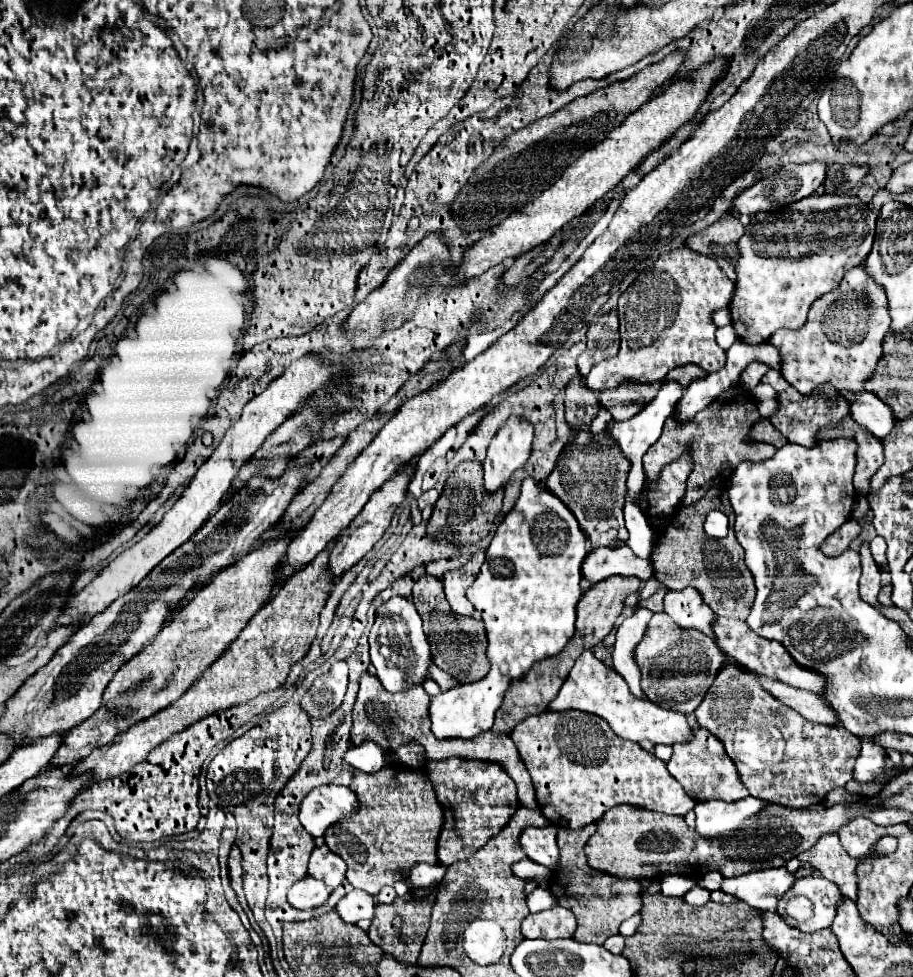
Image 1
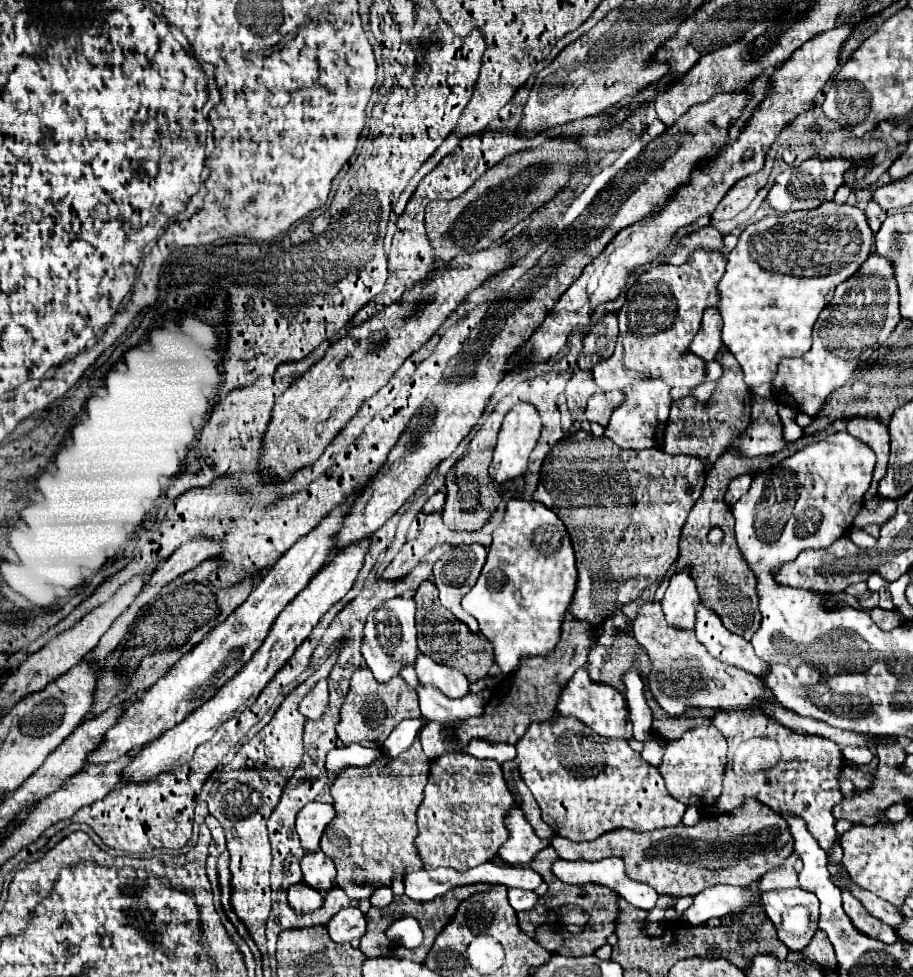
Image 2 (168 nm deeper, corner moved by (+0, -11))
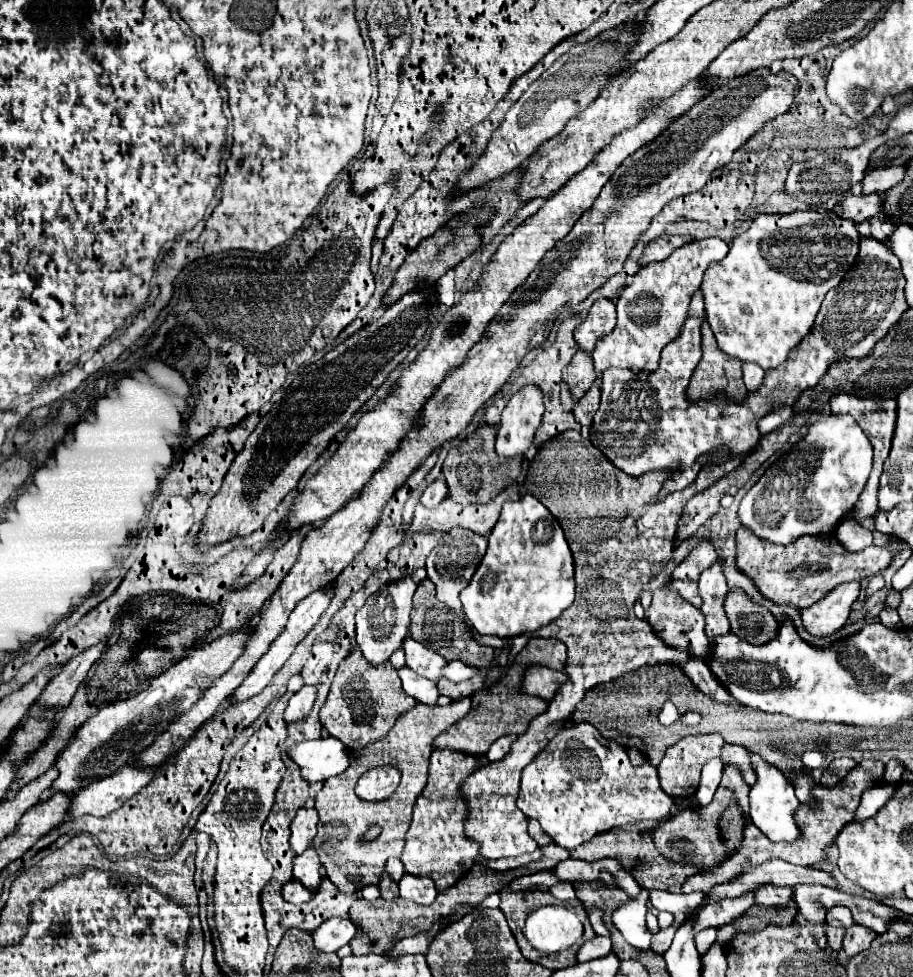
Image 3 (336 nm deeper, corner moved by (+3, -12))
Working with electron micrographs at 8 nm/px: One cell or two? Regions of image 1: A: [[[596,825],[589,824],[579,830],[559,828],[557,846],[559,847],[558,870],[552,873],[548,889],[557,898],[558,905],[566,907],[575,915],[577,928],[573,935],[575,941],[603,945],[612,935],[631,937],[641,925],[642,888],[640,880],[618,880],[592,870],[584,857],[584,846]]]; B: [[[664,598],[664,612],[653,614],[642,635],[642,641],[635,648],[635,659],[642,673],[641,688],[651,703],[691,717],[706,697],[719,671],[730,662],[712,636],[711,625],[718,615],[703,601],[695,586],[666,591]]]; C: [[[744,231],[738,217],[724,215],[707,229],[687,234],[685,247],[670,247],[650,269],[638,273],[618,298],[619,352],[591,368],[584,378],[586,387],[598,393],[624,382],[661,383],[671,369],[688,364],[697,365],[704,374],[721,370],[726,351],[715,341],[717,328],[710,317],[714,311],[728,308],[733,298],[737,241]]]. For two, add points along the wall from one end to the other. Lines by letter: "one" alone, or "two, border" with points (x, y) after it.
A: two, border (639, 912), (629, 916), (618, 927), (618, 933)
B: two, border (664, 611), (676, 624), (686, 628), (696, 628), (711, 636)
C: two, border (685, 246), (710, 256), (723, 272), (734, 281)

